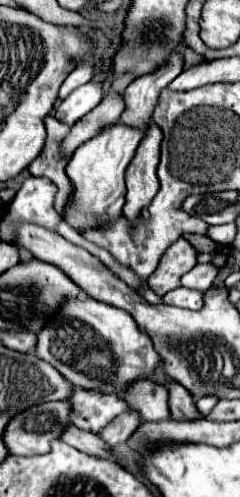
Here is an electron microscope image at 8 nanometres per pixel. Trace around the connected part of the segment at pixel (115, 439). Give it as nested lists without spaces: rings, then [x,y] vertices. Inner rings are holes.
[[[128,407],[126,413],[118,415],[110,425],[106,425],[98,437],[102,437],[110,447],[116,447],[120,443],[126,443],[126,439],[130,437],[132,431],[138,429],[138,425],[142,423],[140,413],[134,407]]]

